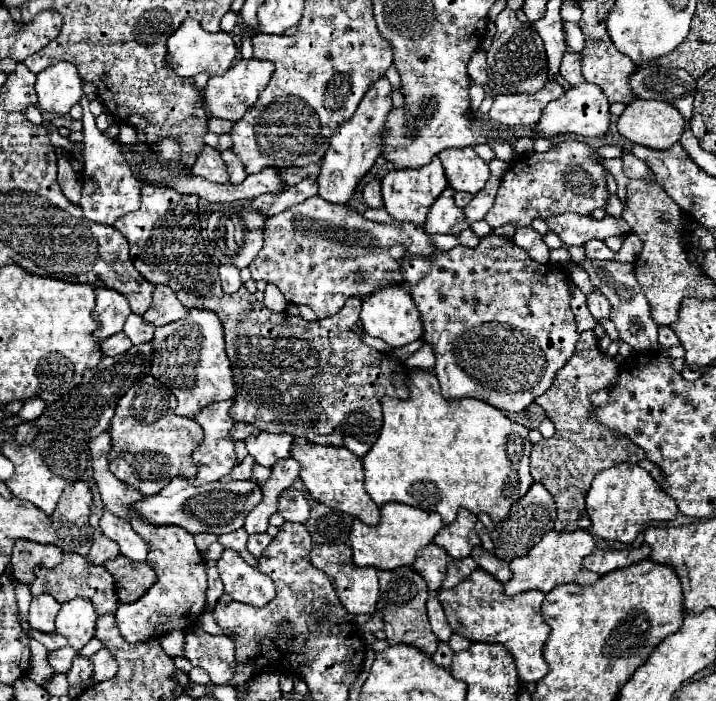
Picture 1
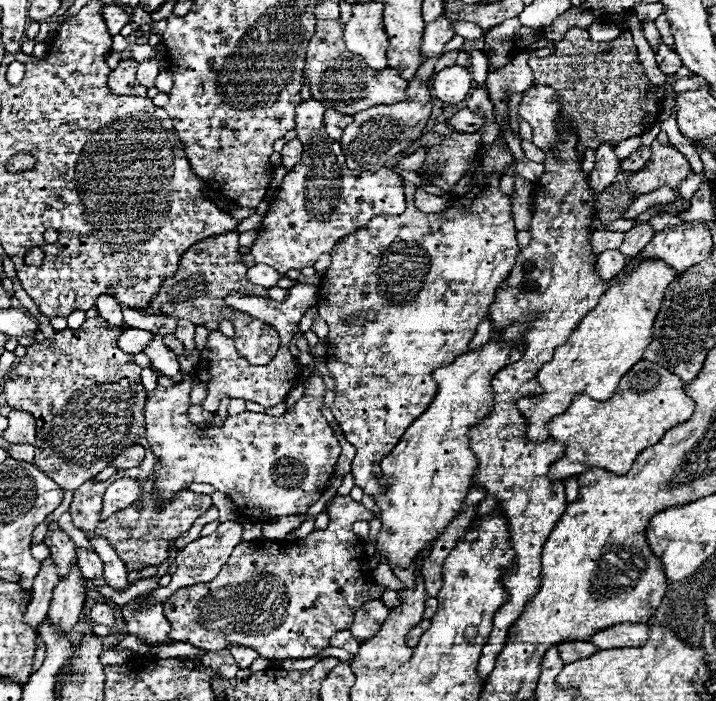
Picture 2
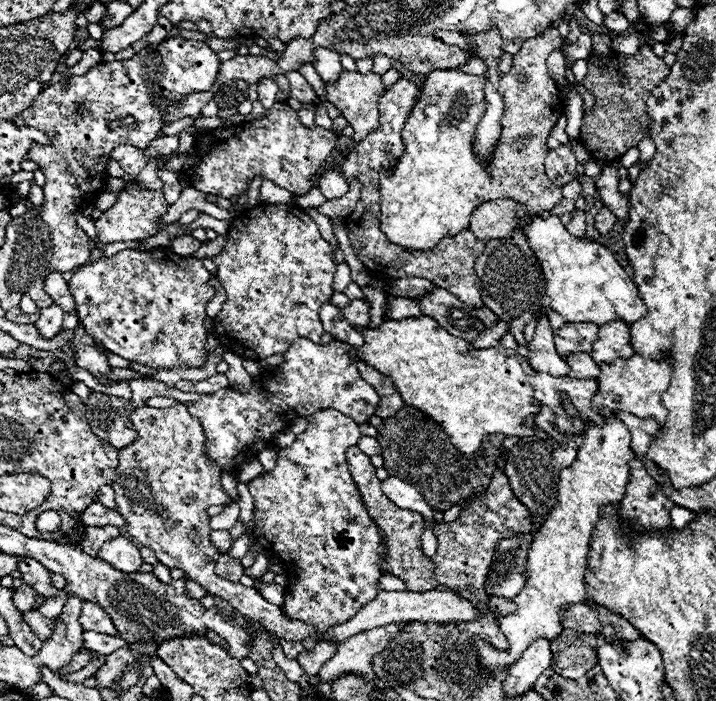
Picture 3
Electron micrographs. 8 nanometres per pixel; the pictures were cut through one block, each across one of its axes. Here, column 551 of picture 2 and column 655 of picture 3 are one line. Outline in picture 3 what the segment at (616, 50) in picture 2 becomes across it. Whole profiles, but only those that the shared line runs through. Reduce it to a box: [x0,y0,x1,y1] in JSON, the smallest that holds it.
[580,46,670,164]

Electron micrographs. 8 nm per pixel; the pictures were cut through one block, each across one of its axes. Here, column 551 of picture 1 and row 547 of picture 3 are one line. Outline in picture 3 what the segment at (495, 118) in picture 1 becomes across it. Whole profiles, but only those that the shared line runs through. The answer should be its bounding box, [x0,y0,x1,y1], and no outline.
[82,526,120,558]

